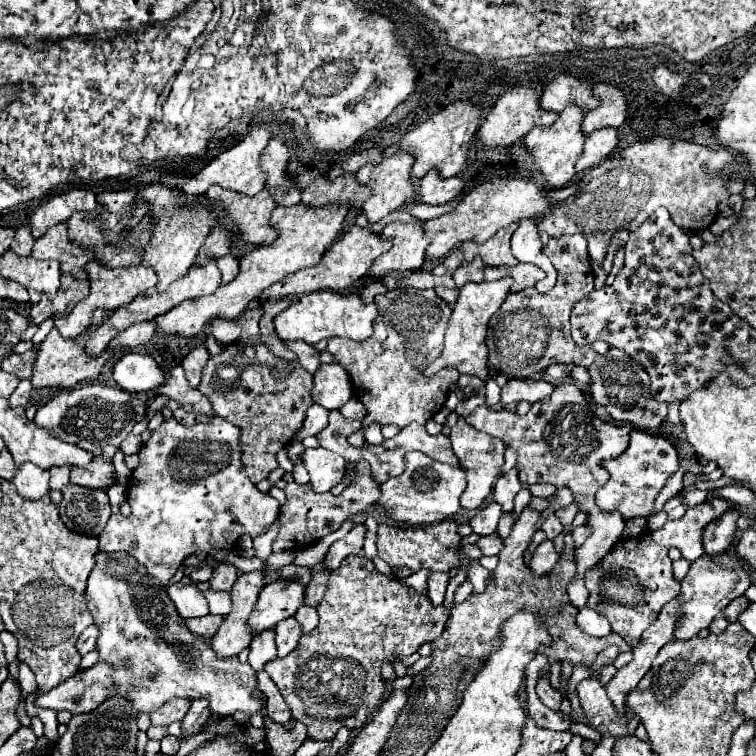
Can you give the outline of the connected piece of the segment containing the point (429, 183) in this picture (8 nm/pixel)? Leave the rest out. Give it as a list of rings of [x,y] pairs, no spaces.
[[[430,171],[418,183],[418,199],[428,205],[442,205],[458,197],[462,193],[462,187],[464,187],[462,179],[458,177],[440,179],[436,171]]]

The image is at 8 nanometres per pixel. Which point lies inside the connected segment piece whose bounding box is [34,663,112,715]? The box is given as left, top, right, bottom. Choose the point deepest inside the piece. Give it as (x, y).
(83, 692)

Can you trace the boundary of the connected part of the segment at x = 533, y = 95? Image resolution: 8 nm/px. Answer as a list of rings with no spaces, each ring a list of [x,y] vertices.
[[[522,83],[522,85],[510,87],[506,95],[502,95],[494,105],[494,109],[486,115],[482,127],[476,133],[476,143],[482,149],[502,149],[502,147],[514,145],[518,139],[528,135],[534,127],[550,127],[558,119],[558,115],[538,109],[540,95],[542,95],[542,89],[538,83]]]

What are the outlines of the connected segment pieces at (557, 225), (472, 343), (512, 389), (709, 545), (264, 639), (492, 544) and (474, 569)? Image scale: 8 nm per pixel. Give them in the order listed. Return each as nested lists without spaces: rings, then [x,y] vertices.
[[[654,137],[644,143],[634,143],[586,171],[578,181],[574,195],[558,201],[552,211],[540,215],[536,225],[550,237],[580,231],[588,241],[592,265],[600,267],[612,235],[622,229],[636,231],[636,227],[640,227],[640,223],[644,223],[644,219],[662,203],[678,227],[692,233],[706,229],[718,215],[718,203],[728,197],[726,179],[720,175],[720,169],[732,161],[734,157],[728,151],[714,151],[674,137]]]
[[[504,277],[500,281],[492,281],[492,283],[466,283],[460,291],[460,297],[452,309],[452,317],[448,321],[448,329],[446,329],[446,343],[444,343],[444,351],[442,355],[430,363],[424,369],[424,375],[430,377],[434,373],[438,373],[444,367],[452,367],[458,373],[466,373],[466,375],[476,375],[482,381],[488,379],[488,349],[486,349],[486,327],[490,317],[496,313],[496,309],[500,309],[504,297],[508,295],[512,285],[512,279]]]
[[[510,379],[500,393],[500,403],[508,405],[514,401],[528,401],[530,405],[542,401],[554,391],[554,385],[548,381],[534,381],[534,379]]]
[[[730,511],[724,515],[724,519],[718,519],[716,523],[710,523],[704,529],[704,553],[706,555],[722,555],[730,549],[734,541],[734,531],[736,531],[736,519],[740,515],[736,511]]]
[[[274,629],[272,631],[262,631],[256,635],[250,643],[250,655],[248,663],[254,671],[262,671],[268,661],[276,657],[276,643],[274,643]]]
[[[498,535],[480,537],[476,541],[476,547],[482,551],[482,555],[498,555],[500,553],[500,547],[502,547],[502,539]]]
[[[472,559],[472,561],[470,561],[470,567],[468,567],[468,579],[472,581],[474,591],[484,591],[486,579],[490,579],[490,571],[484,569],[484,567],[478,563],[478,559]]]

